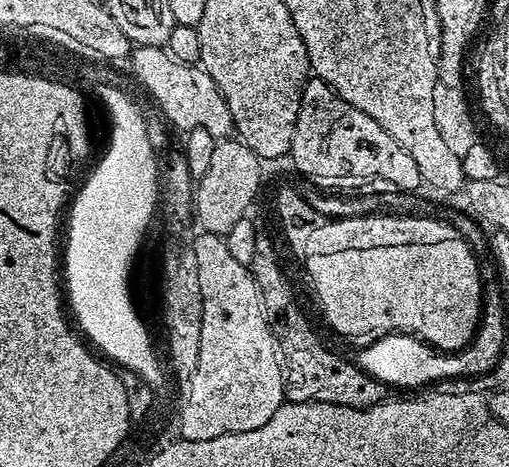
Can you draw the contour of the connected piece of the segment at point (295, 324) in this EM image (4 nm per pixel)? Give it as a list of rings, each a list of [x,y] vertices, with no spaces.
[[[268,235],[262,244],[256,242],[256,258],[252,258],[248,267],[258,284],[258,290],[266,288],[266,296],[270,296],[270,304],[262,304],[262,309],[265,311],[270,308],[270,317],[266,320],[277,344],[278,359],[281,360],[285,399],[291,404],[307,404],[315,400],[321,404],[339,404],[345,408],[370,408],[373,404],[381,404],[388,396],[387,385],[367,374],[357,363],[350,361],[349,364],[344,357],[329,352],[322,345],[321,338],[310,329],[305,314],[290,297],[287,277],[278,280],[278,272],[274,272],[270,251],[276,248],[276,244],[274,240],[266,244],[269,238]]]

